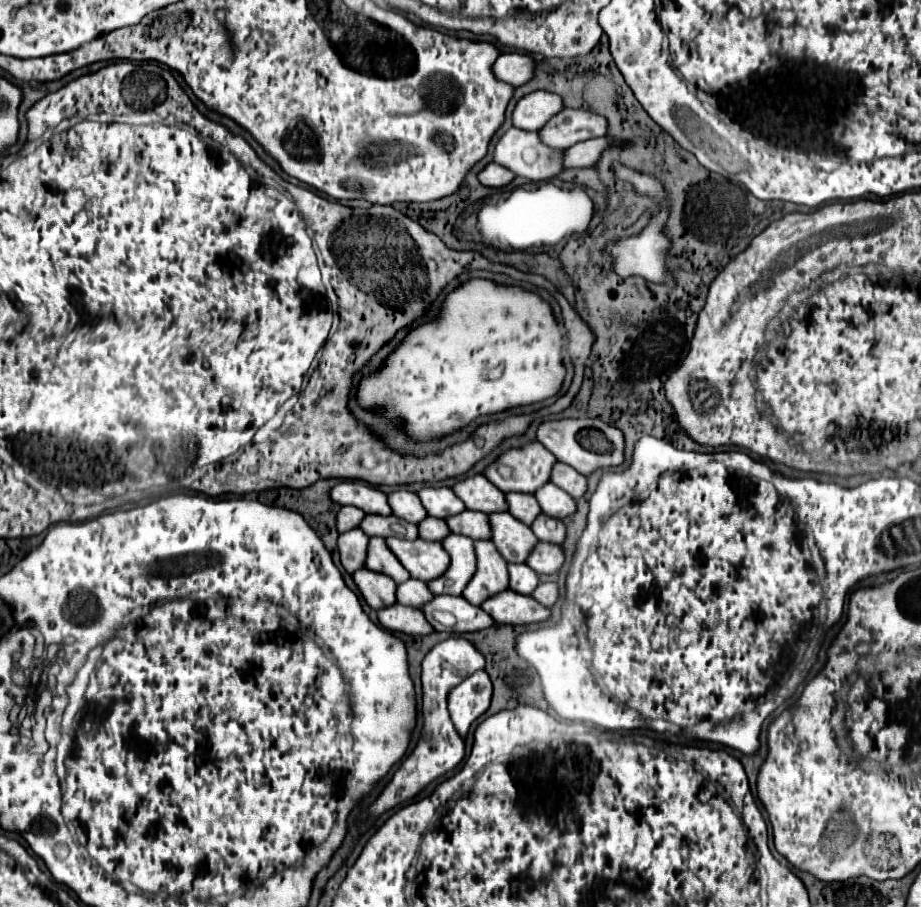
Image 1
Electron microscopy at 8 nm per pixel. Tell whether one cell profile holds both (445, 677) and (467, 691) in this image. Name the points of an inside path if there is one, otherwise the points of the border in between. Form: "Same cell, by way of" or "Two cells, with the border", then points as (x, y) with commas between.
Two cells, with the border (465, 738), (461, 737), (461, 734), (455, 729), (455, 724), (449, 713), (448, 696), (451, 689), (460, 685), (473, 673), (485, 670)

